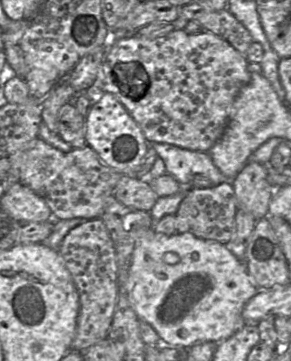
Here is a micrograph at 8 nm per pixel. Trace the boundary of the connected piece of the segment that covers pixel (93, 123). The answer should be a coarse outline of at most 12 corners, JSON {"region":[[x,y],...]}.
{"region":[[100,92],[85,140],[106,165],[135,172],[149,142],[124,105]]}

